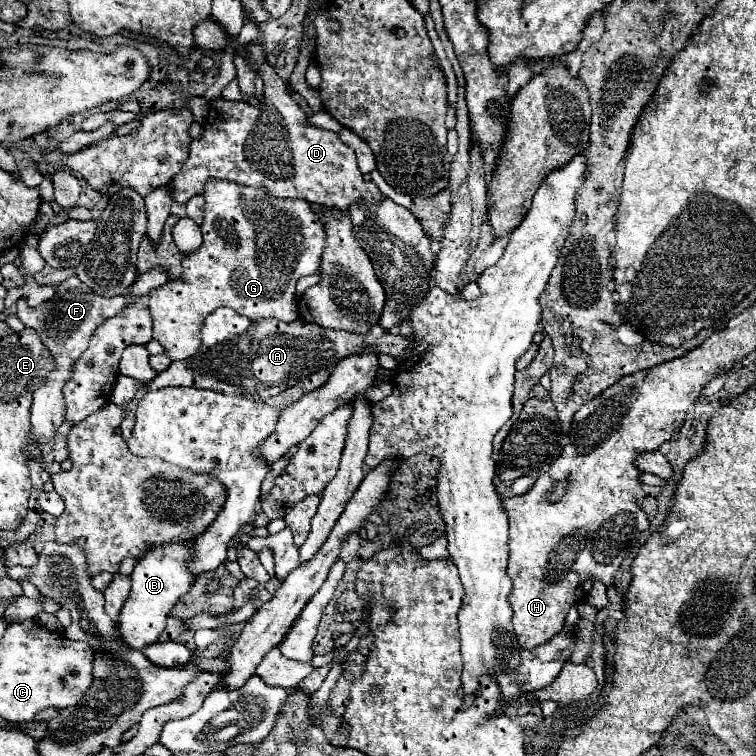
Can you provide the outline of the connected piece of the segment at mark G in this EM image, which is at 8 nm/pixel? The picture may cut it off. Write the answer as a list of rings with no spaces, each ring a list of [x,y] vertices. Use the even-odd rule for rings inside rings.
[[[215,178],[205,184],[205,220],[201,224],[201,232],[201,248],[183,256],[181,278],[169,280],[161,288],[149,292],[153,338],[165,346],[165,354],[171,360],[185,360],[199,350],[203,320],[219,306],[229,306],[253,322],[275,318],[289,324],[297,320],[295,284],[301,276],[315,274],[319,270],[321,252],[325,248],[323,224],[305,200],[277,198],[257,188]]]

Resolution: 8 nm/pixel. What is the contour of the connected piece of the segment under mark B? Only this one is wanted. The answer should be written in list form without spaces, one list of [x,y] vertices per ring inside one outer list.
[[[167,544],[147,552],[143,558],[137,560],[137,566],[131,574],[131,592],[125,600],[121,614],[117,618],[117,632],[119,640],[127,644],[131,650],[143,650],[149,644],[155,644],[159,634],[165,630],[165,620],[175,606],[175,602],[189,592],[195,576],[187,568],[187,560],[191,556],[191,544]]]

